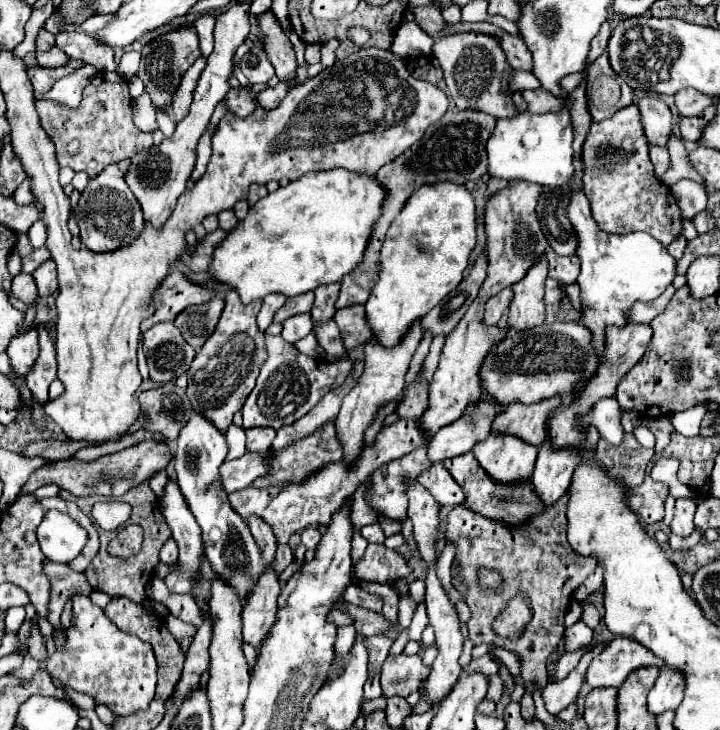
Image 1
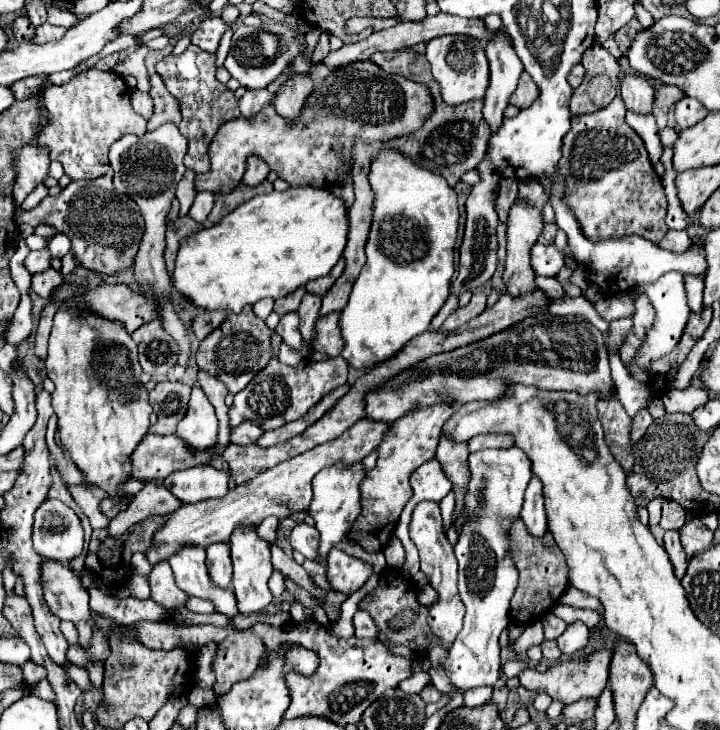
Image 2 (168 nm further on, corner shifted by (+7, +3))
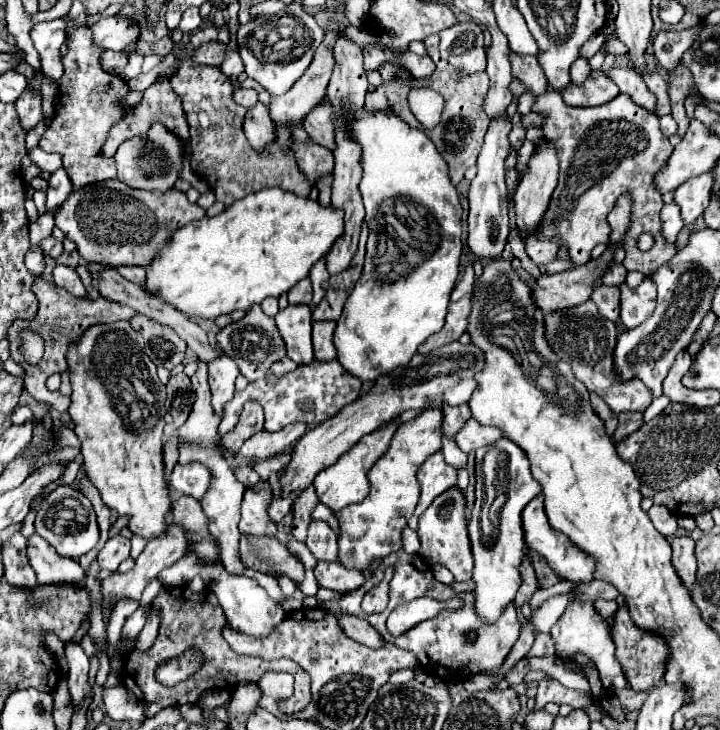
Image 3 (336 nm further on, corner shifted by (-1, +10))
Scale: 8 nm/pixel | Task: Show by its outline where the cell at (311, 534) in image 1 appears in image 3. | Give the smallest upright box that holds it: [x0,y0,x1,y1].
[306,521,338,561]

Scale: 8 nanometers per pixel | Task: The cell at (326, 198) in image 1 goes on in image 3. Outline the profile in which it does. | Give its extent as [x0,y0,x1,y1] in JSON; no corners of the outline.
[146,189,344,319]

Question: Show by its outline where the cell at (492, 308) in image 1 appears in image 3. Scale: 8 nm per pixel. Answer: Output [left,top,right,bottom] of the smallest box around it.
[418,295,472,355]

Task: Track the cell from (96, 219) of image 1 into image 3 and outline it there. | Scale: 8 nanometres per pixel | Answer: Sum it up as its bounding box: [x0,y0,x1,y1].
[52,179,206,267]

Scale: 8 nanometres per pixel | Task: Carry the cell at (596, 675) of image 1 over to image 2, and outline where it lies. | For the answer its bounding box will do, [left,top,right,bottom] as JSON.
[518,650,612,704]

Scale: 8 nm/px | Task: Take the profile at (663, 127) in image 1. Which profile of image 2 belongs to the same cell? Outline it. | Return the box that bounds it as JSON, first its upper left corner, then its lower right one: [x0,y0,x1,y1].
[620,74,654,114]

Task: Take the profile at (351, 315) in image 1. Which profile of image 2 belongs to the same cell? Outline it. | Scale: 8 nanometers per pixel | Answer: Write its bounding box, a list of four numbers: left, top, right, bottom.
[310,312,344,358]

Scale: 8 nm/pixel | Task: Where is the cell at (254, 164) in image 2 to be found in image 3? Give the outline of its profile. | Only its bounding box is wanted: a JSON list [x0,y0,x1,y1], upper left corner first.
[244,103,276,153]

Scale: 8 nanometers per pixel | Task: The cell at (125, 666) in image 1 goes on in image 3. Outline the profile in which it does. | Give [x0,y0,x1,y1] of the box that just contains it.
[28,533,84,585]

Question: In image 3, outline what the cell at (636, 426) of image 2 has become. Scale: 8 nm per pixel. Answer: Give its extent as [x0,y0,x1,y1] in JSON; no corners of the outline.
[612,413,644,441]

